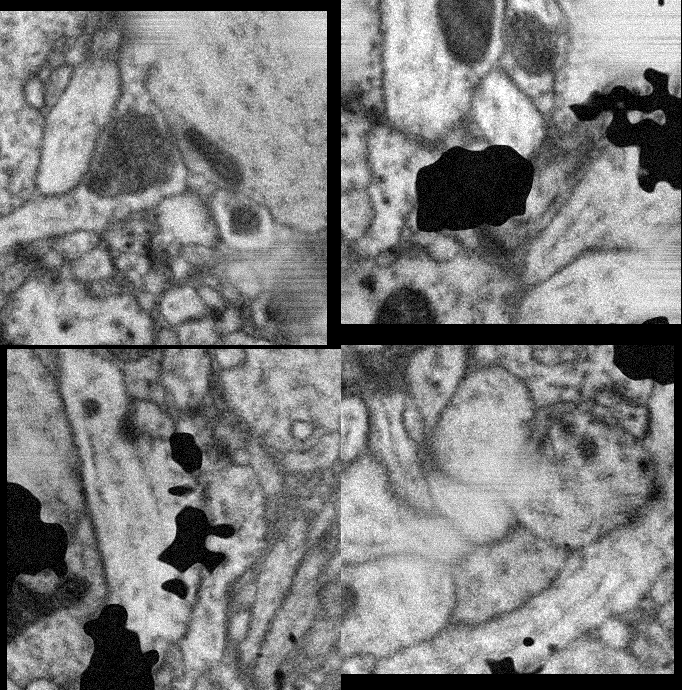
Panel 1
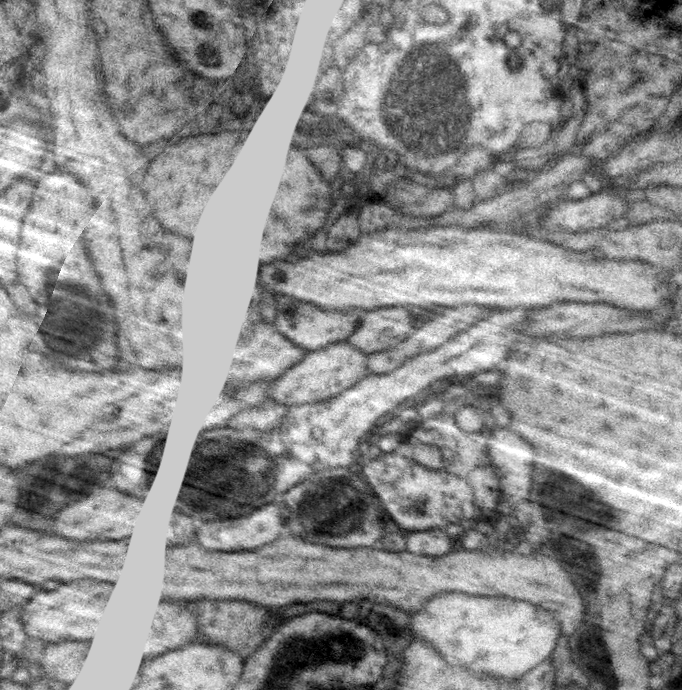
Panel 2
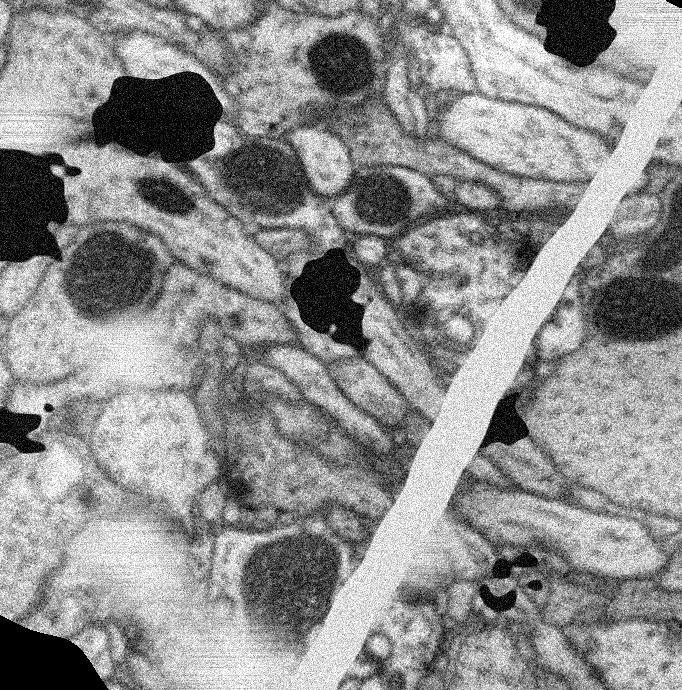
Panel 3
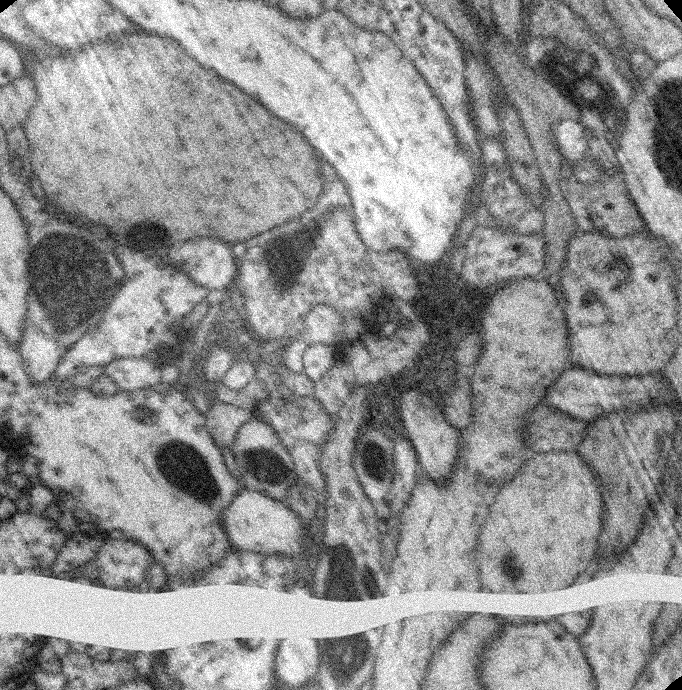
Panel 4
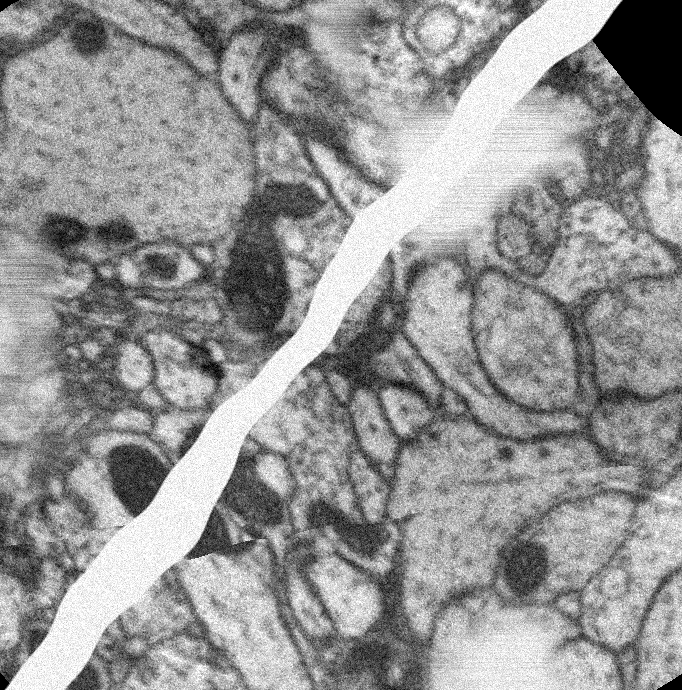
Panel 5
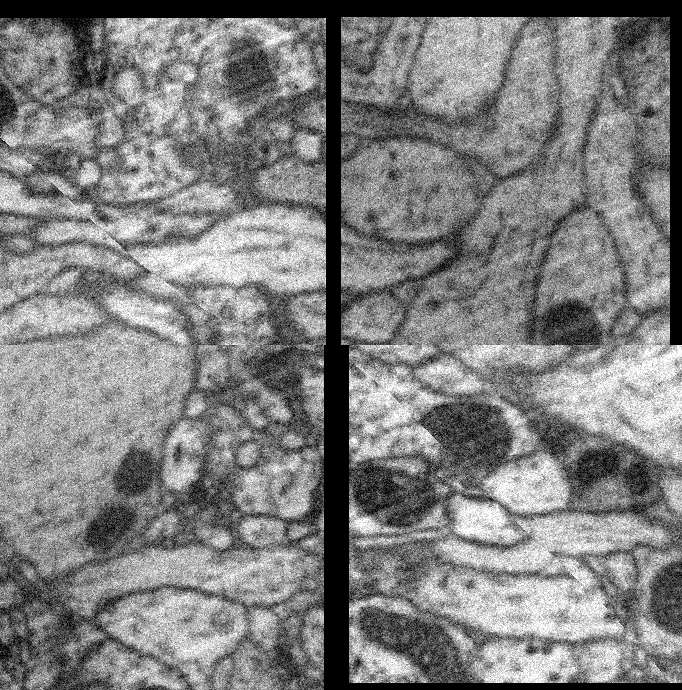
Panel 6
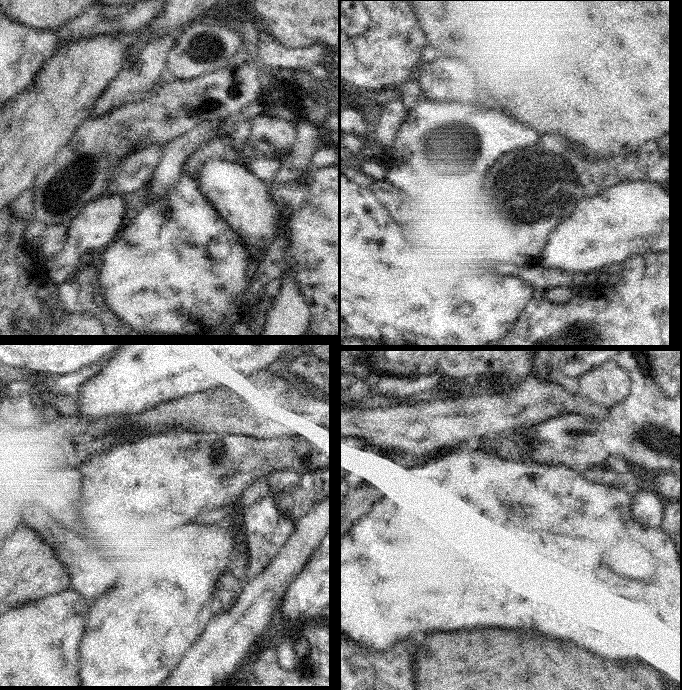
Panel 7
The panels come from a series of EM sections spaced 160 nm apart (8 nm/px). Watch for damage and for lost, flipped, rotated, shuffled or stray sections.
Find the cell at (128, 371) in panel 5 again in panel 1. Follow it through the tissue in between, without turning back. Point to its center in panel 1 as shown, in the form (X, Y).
(182, 302)

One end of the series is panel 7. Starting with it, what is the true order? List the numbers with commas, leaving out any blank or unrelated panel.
7, 4, 1, 5, 6, 2, 3

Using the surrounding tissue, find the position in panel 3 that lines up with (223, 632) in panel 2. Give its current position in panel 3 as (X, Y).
(327, 44)

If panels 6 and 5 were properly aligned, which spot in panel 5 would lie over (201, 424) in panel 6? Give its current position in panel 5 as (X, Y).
(179, 260)

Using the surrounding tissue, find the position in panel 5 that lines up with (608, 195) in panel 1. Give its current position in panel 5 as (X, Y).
(435, 578)

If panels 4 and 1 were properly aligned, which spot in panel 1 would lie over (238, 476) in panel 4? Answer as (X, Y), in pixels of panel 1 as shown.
(507, 38)

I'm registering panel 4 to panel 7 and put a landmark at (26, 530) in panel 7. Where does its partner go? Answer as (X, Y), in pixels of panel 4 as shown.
(652, 453)

